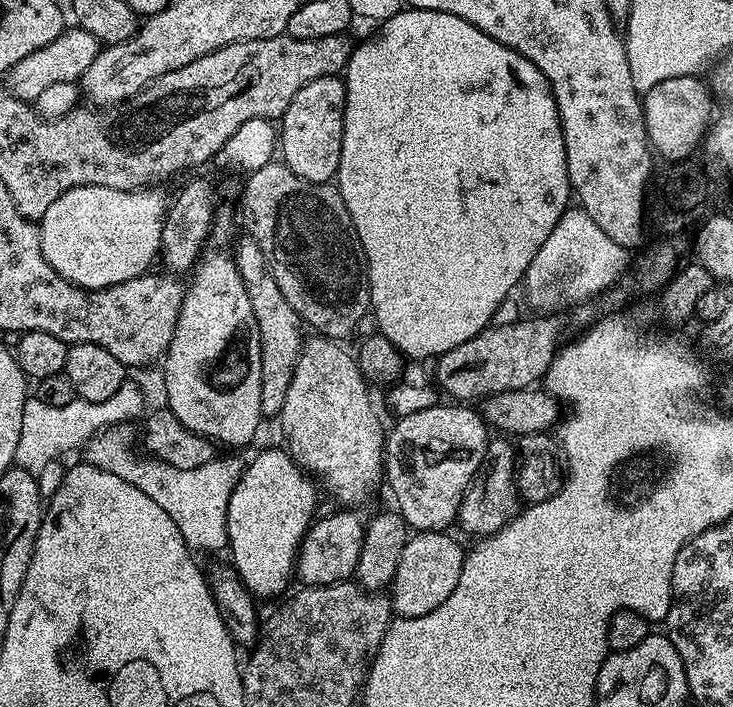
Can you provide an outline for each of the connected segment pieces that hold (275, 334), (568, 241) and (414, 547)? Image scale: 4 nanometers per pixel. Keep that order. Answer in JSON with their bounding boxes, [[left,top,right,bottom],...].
[[234,238,302,418],[522,206,629,314],[390,530,466,617]]

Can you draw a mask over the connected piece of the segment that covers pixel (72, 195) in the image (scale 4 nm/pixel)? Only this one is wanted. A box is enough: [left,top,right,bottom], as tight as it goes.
[38,186,166,288]

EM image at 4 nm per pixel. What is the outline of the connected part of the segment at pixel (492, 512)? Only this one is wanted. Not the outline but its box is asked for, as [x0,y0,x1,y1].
[459,439,521,538]

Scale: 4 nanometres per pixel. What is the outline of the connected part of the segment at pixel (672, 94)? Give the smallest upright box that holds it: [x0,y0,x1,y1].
[643,75,713,162]

